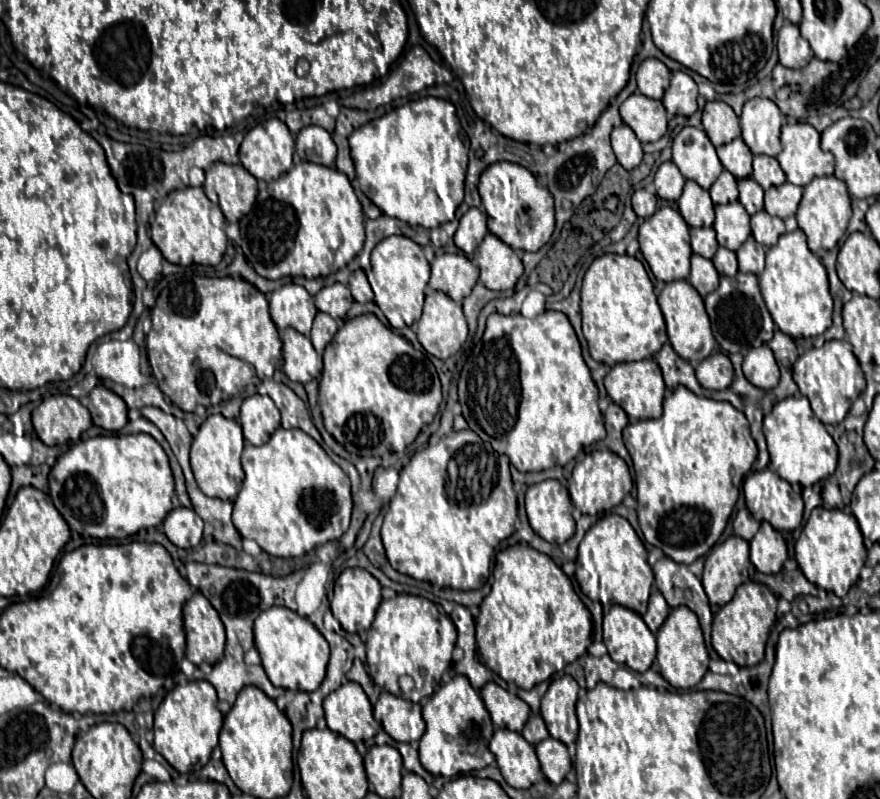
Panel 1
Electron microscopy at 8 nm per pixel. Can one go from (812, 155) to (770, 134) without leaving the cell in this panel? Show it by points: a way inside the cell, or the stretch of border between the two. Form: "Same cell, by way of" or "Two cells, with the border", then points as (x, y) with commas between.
Two cells, with the border (776, 157), (782, 151), (780, 136), (781, 127), (783, 127), (785, 122)

